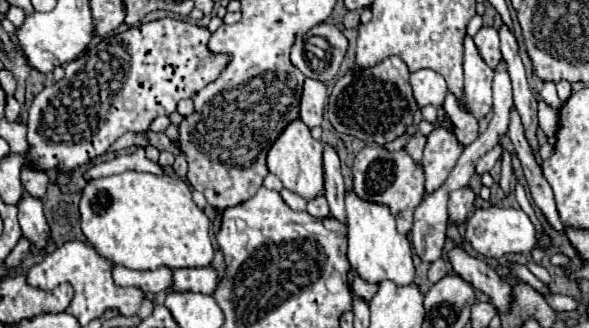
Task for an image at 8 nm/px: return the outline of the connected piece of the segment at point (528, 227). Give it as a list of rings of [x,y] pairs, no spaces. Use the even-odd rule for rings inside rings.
[[[488,206],[488,208],[478,208],[468,216],[466,222],[466,234],[464,242],[468,242],[476,252],[488,256],[488,258],[502,258],[508,252],[530,252],[536,244],[546,248],[550,244],[550,238],[542,234],[542,240],[536,242],[534,236],[534,224],[522,210],[514,208],[498,208],[498,206]]]

